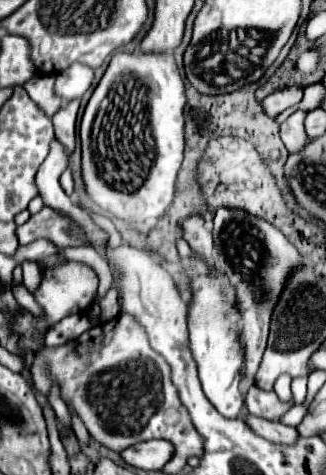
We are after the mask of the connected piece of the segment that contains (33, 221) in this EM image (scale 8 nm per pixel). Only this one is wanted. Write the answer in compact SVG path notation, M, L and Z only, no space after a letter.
M44 207L40 213L32 215L32 217L22 225L22 231L18 229L16 233L18 233L18 239L22 237L22 245L28 245L28 243L32 243L34 239L40 239L40 237L46 237L46 239L54 241L58 249L84 245L84 243L68 237L68 235L66 235L66 229L68 229L68 221L62 219L56 211Z

